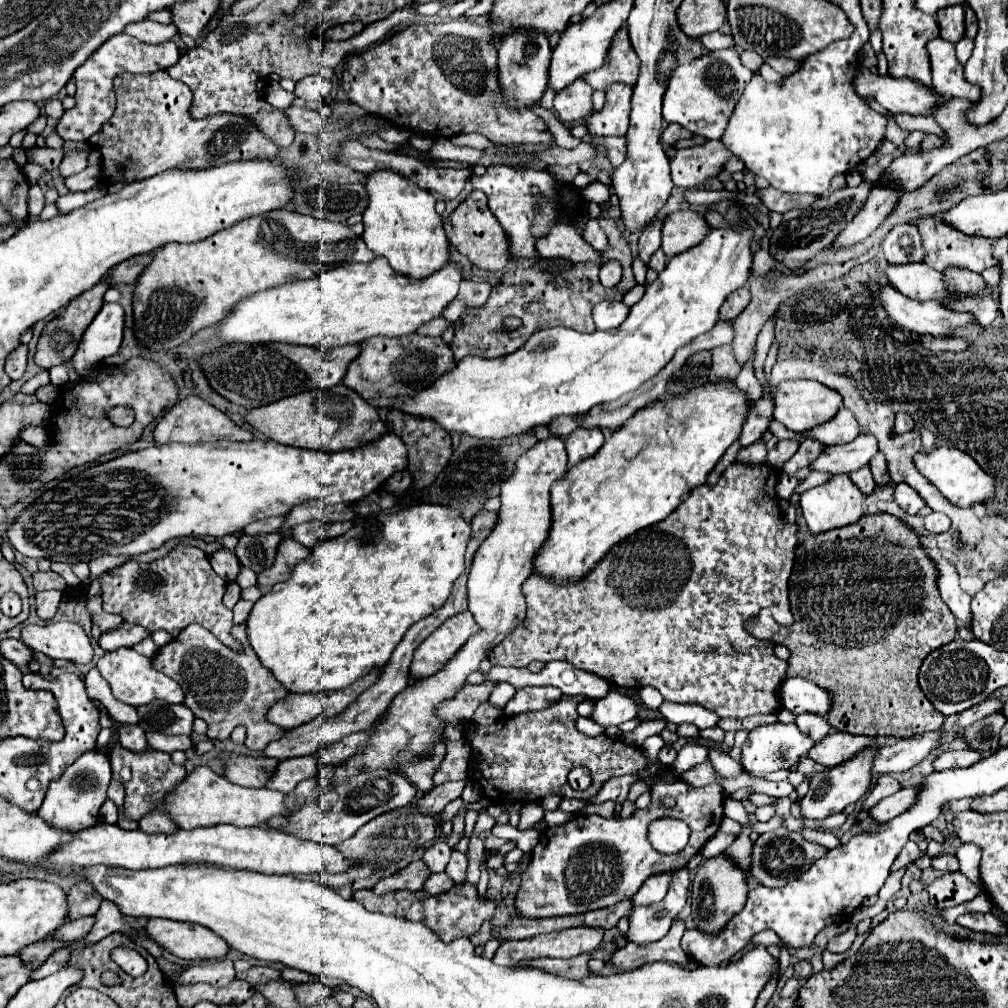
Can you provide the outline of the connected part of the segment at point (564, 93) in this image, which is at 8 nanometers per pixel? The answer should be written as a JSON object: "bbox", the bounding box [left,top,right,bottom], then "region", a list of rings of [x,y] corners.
{"bbox":[554,78,594,122],"region":[[[576,78],[570,86],[562,88],[556,94],[554,110],[558,112],[560,122],[574,122],[588,118],[594,112],[592,88],[582,78]]]}

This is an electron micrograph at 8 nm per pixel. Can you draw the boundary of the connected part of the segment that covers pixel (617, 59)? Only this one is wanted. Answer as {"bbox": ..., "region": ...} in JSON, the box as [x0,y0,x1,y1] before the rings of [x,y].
{"bbox":[584,26,640,90],"region":[[[626,26],[614,36],[614,44],[610,46],[606,64],[594,72],[584,74],[584,80],[594,90],[606,90],[614,82],[622,82],[628,86],[634,86],[634,80],[638,80],[640,64],[638,56],[634,56],[634,48],[630,48],[630,38],[626,36]]]}

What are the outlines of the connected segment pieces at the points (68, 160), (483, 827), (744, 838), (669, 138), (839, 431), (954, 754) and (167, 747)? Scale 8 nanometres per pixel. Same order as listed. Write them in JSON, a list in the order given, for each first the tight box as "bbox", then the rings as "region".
[{"bbox":[60,148,92,176],"region":[[[92,148],[86,150],[66,150],[66,156],[60,164],[60,174],[62,176],[72,176],[76,172],[82,172],[88,166],[88,156]]]},{"bbox":[474,812,496,834],"region":[[[480,812],[480,818],[478,818],[478,822],[476,822],[474,832],[476,832],[476,834],[488,832],[488,830],[492,830],[492,826],[494,826],[494,824],[496,824],[496,820],[494,820],[492,816],[488,816],[486,812]]]},{"bbox":[724,828,752,876],"region":[[[744,828],[742,834],[736,838],[736,842],[724,850],[724,854],[728,854],[736,864],[738,868],[750,876],[750,864],[752,864],[752,840],[750,840],[750,828]]]},{"bbox":[662,124,694,144],"region":[[[668,124],[668,126],[664,128],[664,132],[662,132],[662,138],[664,138],[666,144],[676,144],[678,140],[682,140],[682,138],[692,138],[692,136],[694,136],[692,132],[688,132],[686,128],[682,128],[682,126],[678,126],[678,124]]]},{"bbox":[810,408,860,444],"region":[[[842,408],[838,412],[838,416],[834,416],[834,420],[830,420],[826,426],[822,428],[814,428],[810,430],[810,436],[822,444],[844,444],[844,442],[850,442],[854,440],[856,436],[860,434],[860,428],[858,428],[858,420],[856,416],[848,410],[848,408]]]},{"bbox":[934,748,982,770],"region":[[[970,748],[966,750],[948,750],[942,752],[936,760],[934,760],[934,770],[952,770],[952,768],[968,768],[972,764],[976,764],[978,760],[982,760],[980,752],[974,752]]]},{"bbox":[148,732,194,752],"region":[[[150,732],[148,736],[148,744],[154,748],[154,750],[160,750],[160,752],[176,752],[176,750],[192,750],[194,748],[194,742],[190,736],[166,736],[166,734],[158,734],[158,732]]]}]

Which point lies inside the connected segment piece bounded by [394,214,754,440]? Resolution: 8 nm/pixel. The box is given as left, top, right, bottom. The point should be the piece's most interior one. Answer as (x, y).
(559, 372)

